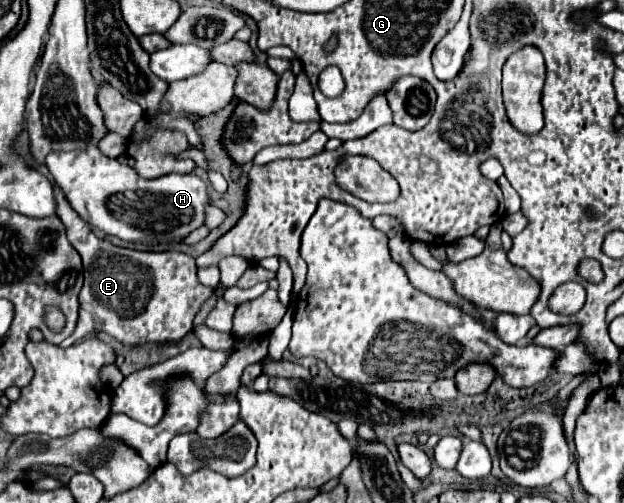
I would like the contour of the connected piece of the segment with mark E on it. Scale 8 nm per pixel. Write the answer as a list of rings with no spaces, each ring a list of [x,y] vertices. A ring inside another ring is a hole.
[[[56,188],[56,214],[64,222],[68,240],[82,256],[84,286],[80,292],[80,318],[72,344],[88,334],[106,332],[122,344],[158,342],[158,338],[184,338],[202,304],[214,294],[196,276],[196,262],[184,252],[138,252],[98,238],[72,210],[62,190]]]

